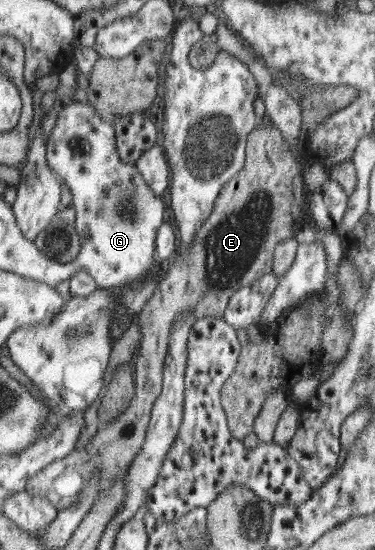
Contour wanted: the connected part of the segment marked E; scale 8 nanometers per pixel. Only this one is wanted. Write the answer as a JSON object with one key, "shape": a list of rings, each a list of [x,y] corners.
{"shape":[[[275,123],[268,127],[263,124],[258,126],[248,136],[247,142],[247,162],[244,168],[225,184],[216,199],[215,210],[212,215],[200,226],[196,238],[190,246],[190,250],[181,253],[178,260],[172,266],[165,268],[163,278],[159,280],[159,289],[145,304],[143,311],[139,313],[139,333],[142,335],[139,349],[137,349],[136,368],[136,398],[133,399],[132,406],[117,419],[113,419],[109,424],[103,424],[98,429],[92,441],[80,451],[70,452],[63,459],[57,459],[48,464],[43,471],[39,471],[28,479],[25,490],[33,496],[44,497],[58,510],[71,507],[73,503],[79,503],[81,494],[84,492],[88,480],[93,475],[99,475],[104,482],[104,487],[112,486],[112,482],[127,471],[132,464],[132,460],[141,450],[144,440],[147,438],[148,424],[151,422],[152,409],[155,407],[156,400],[163,391],[164,364],[171,348],[173,324],[181,320],[180,315],[193,312],[196,319],[208,316],[223,316],[227,310],[229,300],[237,291],[247,288],[255,283],[257,279],[265,276],[273,269],[275,263],[276,246],[287,238],[294,238],[297,230],[297,220],[299,218],[299,208],[297,208],[297,194],[299,194],[299,204],[302,204],[302,190],[304,189],[304,179],[301,176],[301,166],[297,164],[296,152],[286,141],[281,130]]]}

